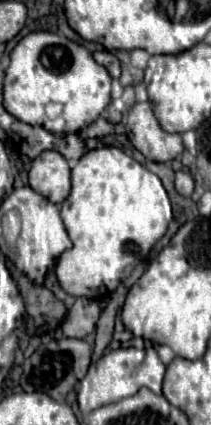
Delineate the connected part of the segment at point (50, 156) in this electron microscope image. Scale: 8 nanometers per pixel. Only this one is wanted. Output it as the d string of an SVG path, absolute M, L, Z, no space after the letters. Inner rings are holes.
M56 150L42 152L28 172L30 186L54 204L62 204L70 194L70 164Z

